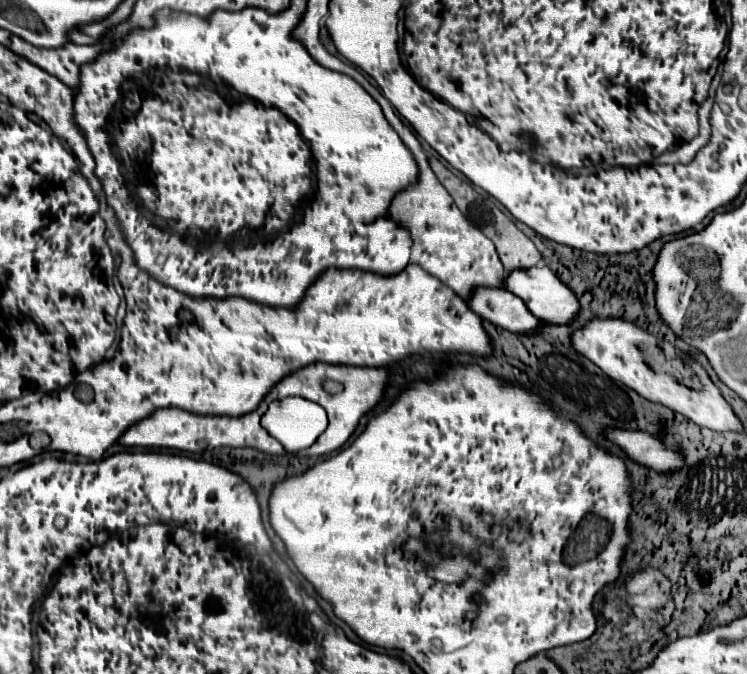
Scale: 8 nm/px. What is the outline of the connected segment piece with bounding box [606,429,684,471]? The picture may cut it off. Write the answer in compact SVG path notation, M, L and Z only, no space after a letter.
M612 429L606 433L606 437L610 441L614 441L616 445L620 445L624 449L624 453L654 469L654 471L676 471L684 465L684 457L672 449L668 449L660 439L656 439L654 435L648 435L644 431L618 431Z

